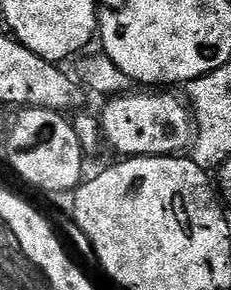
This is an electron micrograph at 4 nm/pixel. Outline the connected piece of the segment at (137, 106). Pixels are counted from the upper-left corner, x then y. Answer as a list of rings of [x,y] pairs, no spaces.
[[[128,91],[120,96],[112,97],[106,102],[101,112],[101,126],[106,148],[119,153],[120,158],[129,157],[173,157],[184,152],[183,149],[192,144],[196,136],[193,114],[190,104],[182,96],[174,97],[171,91]]]

